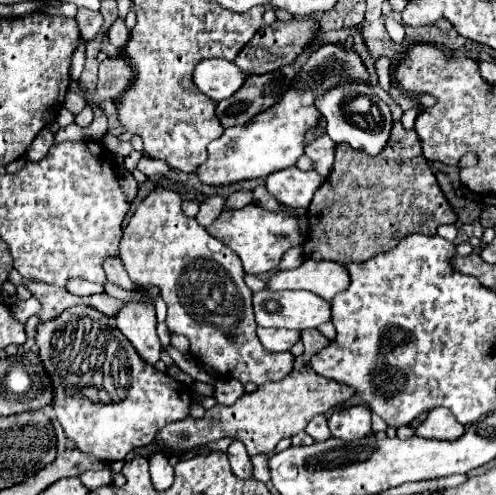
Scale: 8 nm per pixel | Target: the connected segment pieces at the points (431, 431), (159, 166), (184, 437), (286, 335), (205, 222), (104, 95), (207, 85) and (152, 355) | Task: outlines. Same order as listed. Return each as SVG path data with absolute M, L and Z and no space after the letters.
M435 408L427 414L427 418L417 426L415 434L429 440L457 440L461 438L465 428L451 416L447 408Z
M143 156L137 168L139 168L143 174L147 174L149 178L151 178L151 176L157 176L157 174L165 176L165 174L171 172L171 166L169 166L167 162L163 162L163 160L153 160L153 158L149 158L149 156Z
M303 330L301 342L305 344L305 352L295 358L295 368L283 380L267 382L267 384L259 386L255 392L243 394L231 406L215 404L199 420L187 418L187 420L177 420L175 424L167 424L167 428L163 428L163 432L159 432L155 444L169 454L185 454L189 450L201 448L213 440L227 436L227 438L235 438L235 440L243 442L249 456L273 454L273 450L281 438L295 436L297 432L301 432L307 426L307 422L315 414L325 414L329 408L343 404L345 400L349 400L355 394L349 386L337 384L335 380L327 380L311 368L311 362L309 362L311 356L315 352L319 352L321 348L325 348L329 342L325 336L319 334L319 330Z
M257 328L257 336L259 336L261 344L271 352L287 352L299 340L299 332L295 332L295 330Z
M213 196L213 198L205 200L203 204L200 204L199 212L197 216L195 216L195 220L197 220L203 228L211 226L211 224L219 218L219 214L221 214L221 210L223 210L223 204L225 204L225 200L223 200L221 196Z
M115 56L115 58L107 58L103 60L98 67L98 82L97 88L94 92L90 92L90 97L86 97L86 91L84 97L88 105L98 105L101 100L117 100L129 86L131 86L131 80L133 80L133 74L131 74L131 64L127 64L127 58L125 56Z
M205 58L195 66L195 86L215 102L233 96L245 82L245 74L229 60Z
M145 296L145 302L127 302L123 310L115 316L117 328L125 334L125 338L133 344L137 354L147 364L157 364L161 358L161 342L155 330L157 318L151 296Z

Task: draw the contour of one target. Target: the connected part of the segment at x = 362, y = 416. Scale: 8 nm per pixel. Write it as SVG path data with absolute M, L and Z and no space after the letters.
M351 406L335 410L329 418L331 436L341 440L359 440L371 434L371 410L367 406Z

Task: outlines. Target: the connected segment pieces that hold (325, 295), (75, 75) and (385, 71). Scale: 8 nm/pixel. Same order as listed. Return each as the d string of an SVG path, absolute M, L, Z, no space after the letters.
M305 260L295 270L277 270L277 274L267 282L269 290L309 290L328 302L347 286L349 274L345 266L329 260Z
M81 42L77 46L77 50L73 52L73 60L71 60L71 78L73 80L79 80L83 64L85 64L85 42Z
M387 56L377 58L377 80L379 80L379 86L383 86L383 90L387 92L391 87L390 68L391 60Z

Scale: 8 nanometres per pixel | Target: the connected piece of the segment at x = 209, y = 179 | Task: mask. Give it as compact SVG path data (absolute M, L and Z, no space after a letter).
M323 44L315 48L303 68L297 72L293 86L285 92L283 100L255 116L255 120L251 122L227 128L221 138L209 144L209 158L203 166L197 168L199 180L207 186L231 186L241 180L267 178L277 170L293 166L303 156L305 132L313 128L321 116L313 102L315 94L323 94L341 80L349 78L367 82L367 70L353 50L347 52L343 46L337 44Z

